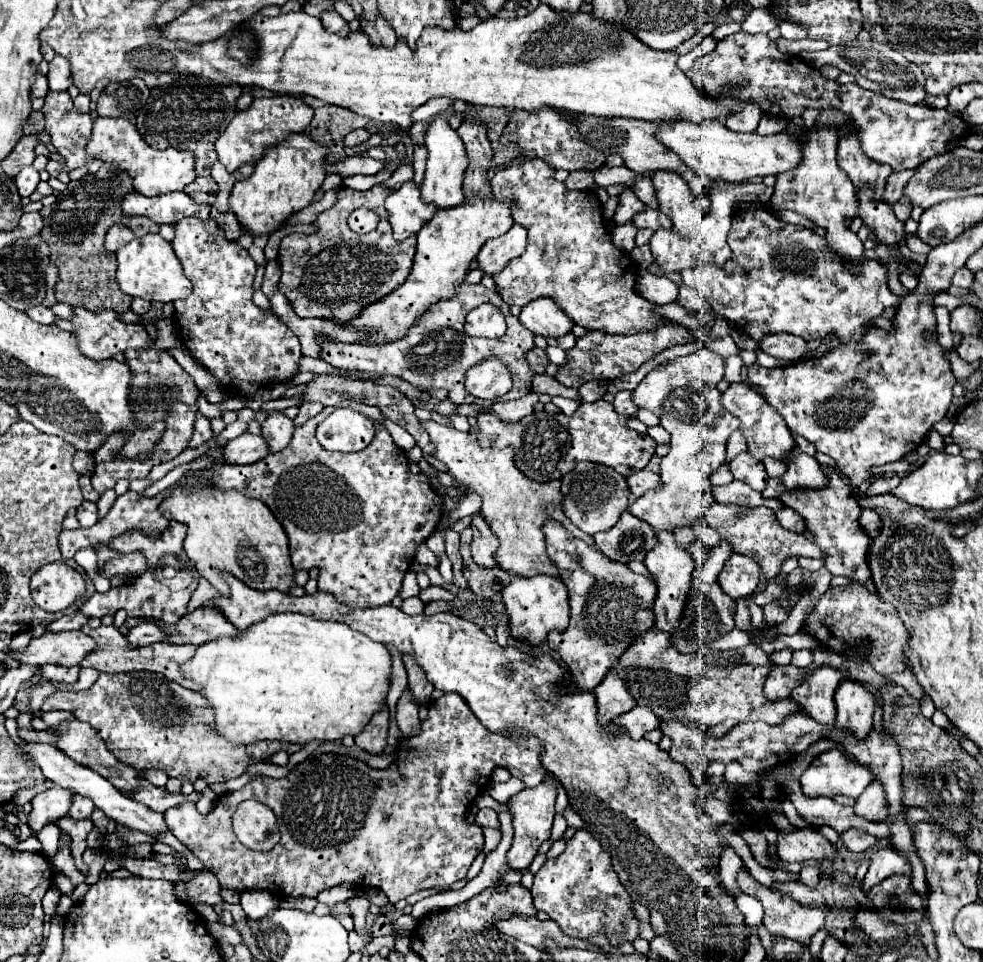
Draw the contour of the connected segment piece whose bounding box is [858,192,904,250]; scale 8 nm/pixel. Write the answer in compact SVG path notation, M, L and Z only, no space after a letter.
M858 192L858 214L864 220L864 224L876 232L877 241L867 239L863 242L866 250L874 249L878 243L890 244L894 246L896 242L902 240L904 234L904 224L894 216L894 210L890 204L874 204L870 200L870 192Z

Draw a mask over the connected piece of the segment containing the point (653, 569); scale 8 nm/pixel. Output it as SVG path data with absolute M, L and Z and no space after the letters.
M656 530L656 546L648 552L648 556L644 558L644 564L646 564L648 572L652 574L652 580L658 586L658 594L656 594L654 608L652 608L654 610L654 626L658 630L672 630L674 626L678 626L678 620L680 620L680 614L684 608L684 600L686 600L686 594L692 584L692 570L694 570L692 554L676 544L676 538L672 532Z

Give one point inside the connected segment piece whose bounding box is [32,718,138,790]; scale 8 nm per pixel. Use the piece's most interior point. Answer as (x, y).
(79, 740)

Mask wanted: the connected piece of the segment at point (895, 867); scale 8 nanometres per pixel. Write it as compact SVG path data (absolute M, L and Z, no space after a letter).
M890 846L876 850L876 856L870 860L870 868L868 868L864 880L860 880L860 890L864 894L868 894L872 886L876 886L878 882L882 882L884 878L890 878L894 874L910 876L910 860L906 860L906 856L902 856L900 852L894 852L894 848L890 848Z

